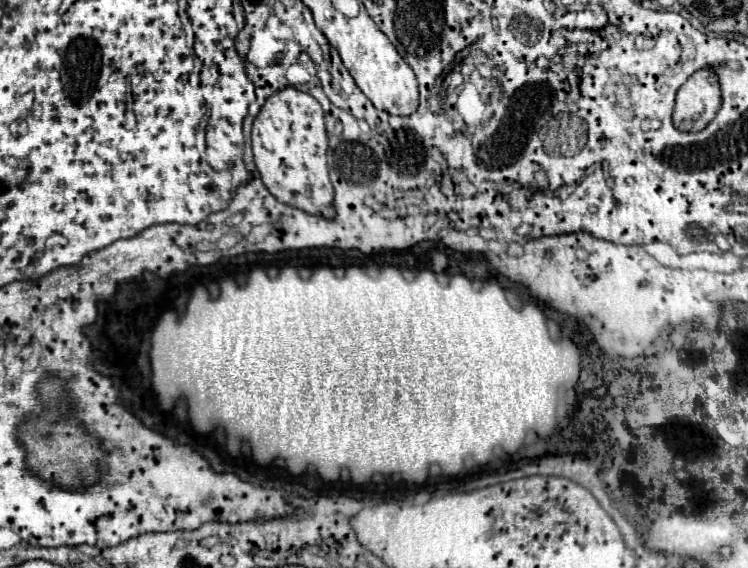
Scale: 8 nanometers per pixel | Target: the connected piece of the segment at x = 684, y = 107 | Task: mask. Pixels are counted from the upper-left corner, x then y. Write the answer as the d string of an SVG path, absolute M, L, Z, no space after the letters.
M708 67L698 69L676 93L674 125L680 125L681 131L702 131L714 119L720 105L722 93L716 73Z

